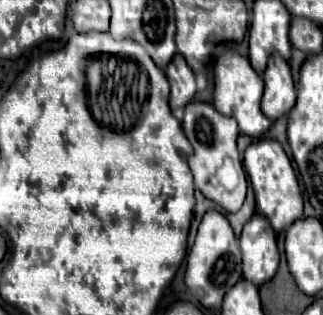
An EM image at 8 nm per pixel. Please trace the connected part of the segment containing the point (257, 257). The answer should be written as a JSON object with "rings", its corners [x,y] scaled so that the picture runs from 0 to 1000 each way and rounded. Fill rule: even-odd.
{"rings":[[[783,683],[752,721],[740,765],[752,810],[752,879],[796,911],[839,892],[864,848],[864,797],[851,740],[827,695],[814,695],[814,683]]]}

